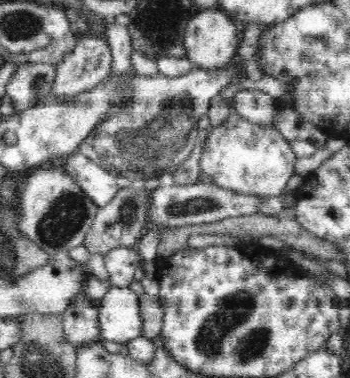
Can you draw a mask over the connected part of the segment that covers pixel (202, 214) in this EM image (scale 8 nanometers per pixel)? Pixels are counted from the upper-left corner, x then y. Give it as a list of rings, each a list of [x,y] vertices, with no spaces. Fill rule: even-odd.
[[[201,181],[187,185],[161,186],[151,192],[148,224],[167,225],[175,229],[187,225],[212,223],[226,218],[255,214],[259,212],[259,206],[264,201],[265,197],[259,197],[259,195],[241,194]]]

